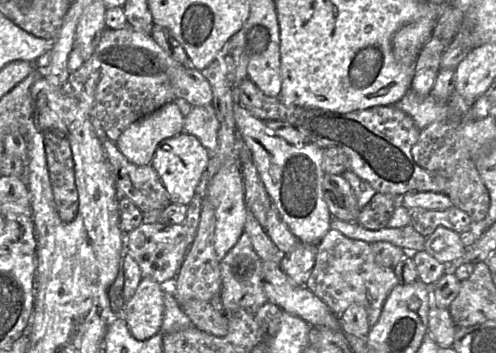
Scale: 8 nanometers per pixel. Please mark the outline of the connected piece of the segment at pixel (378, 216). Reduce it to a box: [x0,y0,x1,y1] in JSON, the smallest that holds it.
[356,193,400,230]

